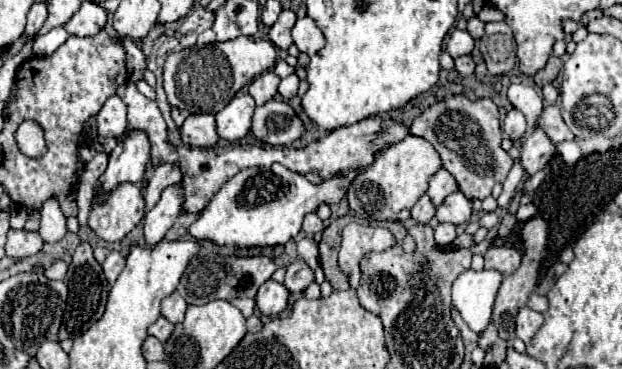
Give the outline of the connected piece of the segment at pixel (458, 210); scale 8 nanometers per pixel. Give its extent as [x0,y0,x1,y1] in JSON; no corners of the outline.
[437,192,473,226]

